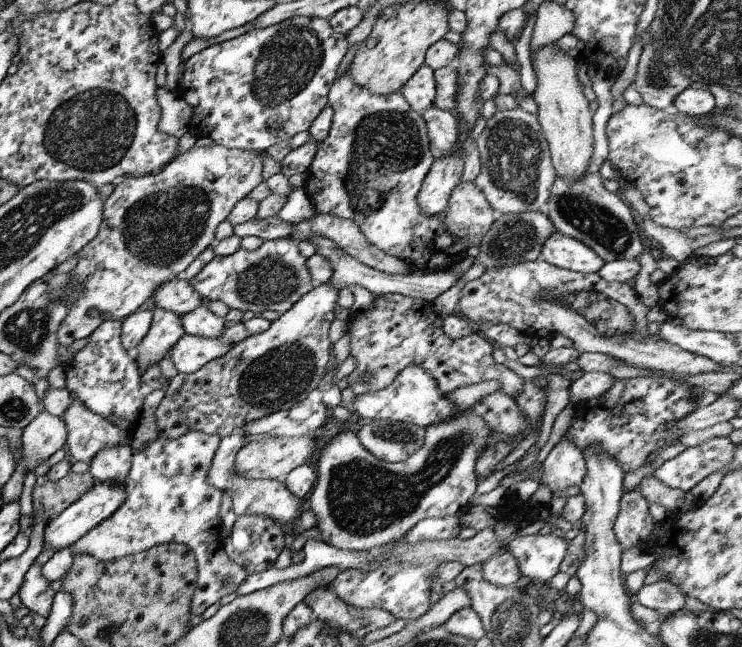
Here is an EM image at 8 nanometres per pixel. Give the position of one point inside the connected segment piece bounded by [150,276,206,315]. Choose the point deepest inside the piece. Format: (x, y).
(175, 295)

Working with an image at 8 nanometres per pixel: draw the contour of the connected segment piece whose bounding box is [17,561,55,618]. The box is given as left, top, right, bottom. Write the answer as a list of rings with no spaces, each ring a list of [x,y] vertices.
[[[33,561],[23,575],[18,590],[20,604],[30,610],[30,613],[46,616],[49,614],[54,591],[49,587],[49,581],[41,574],[41,566]]]

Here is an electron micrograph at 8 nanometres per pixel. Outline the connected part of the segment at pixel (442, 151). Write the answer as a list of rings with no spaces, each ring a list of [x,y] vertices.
[[[435,105],[420,112],[426,126],[428,145],[434,159],[452,153],[456,144],[456,118]]]

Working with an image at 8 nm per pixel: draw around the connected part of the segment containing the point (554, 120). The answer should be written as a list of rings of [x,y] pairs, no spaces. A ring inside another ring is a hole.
[[[555,42],[537,47],[530,54],[530,64],[536,78],[531,98],[537,105],[536,119],[546,140],[554,174],[577,180],[590,168],[592,155],[592,112],[583,97],[581,83],[577,79],[575,58],[567,56]]]

